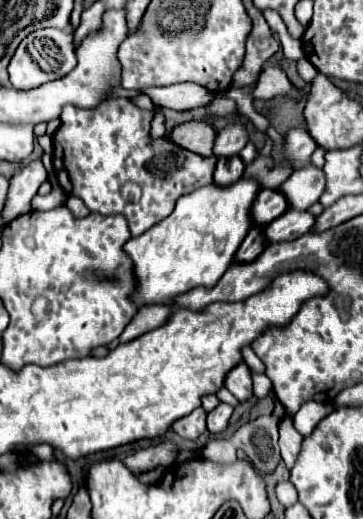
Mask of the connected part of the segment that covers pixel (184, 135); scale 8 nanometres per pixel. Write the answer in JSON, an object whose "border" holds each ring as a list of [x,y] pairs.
{"border":[[[201,119],[201,121],[189,121],[183,125],[177,125],[169,133],[169,137],[177,145],[183,145],[185,149],[191,149],[193,153],[199,153],[203,157],[211,157],[217,129],[213,127],[213,119]]]}

